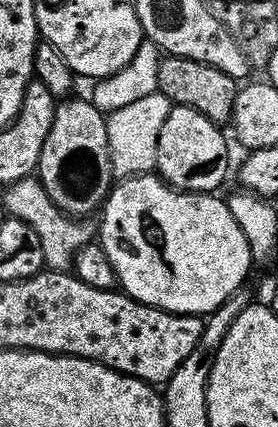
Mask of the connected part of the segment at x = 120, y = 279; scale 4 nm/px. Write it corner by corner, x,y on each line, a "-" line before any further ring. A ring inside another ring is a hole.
152,173
117,180
104,199
99,217
98,243
114,267
119,288
143,305
171,313
210,314
243,286
240,284
247,279
248,268
254,265
246,235
230,215
223,196
173,189

